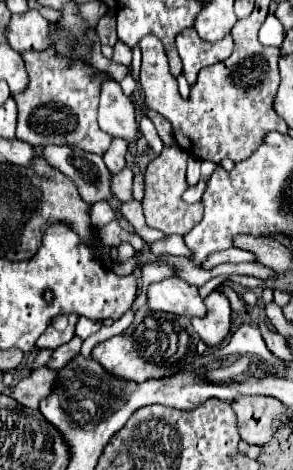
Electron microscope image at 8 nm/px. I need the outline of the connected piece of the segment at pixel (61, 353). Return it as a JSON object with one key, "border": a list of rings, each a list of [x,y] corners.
{"border":[[[74,336],[68,344],[64,344],[62,348],[56,348],[56,350],[54,350],[54,354],[52,354],[48,366],[60,370],[62,364],[70,364],[70,362],[74,360],[74,356],[78,356],[80,348],[82,348],[82,342],[78,340],[78,336]]]}

